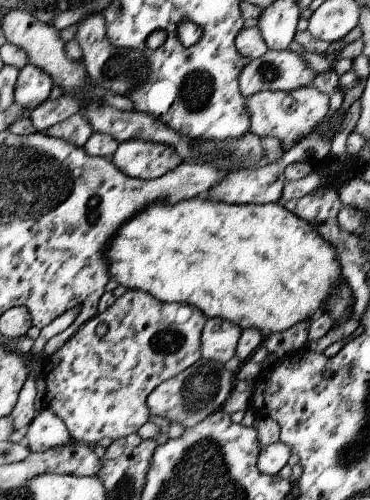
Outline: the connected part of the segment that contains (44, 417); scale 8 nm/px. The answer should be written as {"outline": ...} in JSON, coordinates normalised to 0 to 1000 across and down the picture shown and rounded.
{"outline":[[[122,812],[76,852],[68,878],[73,896],[92,906],[122,904],[195,880],[173,844]]]}

